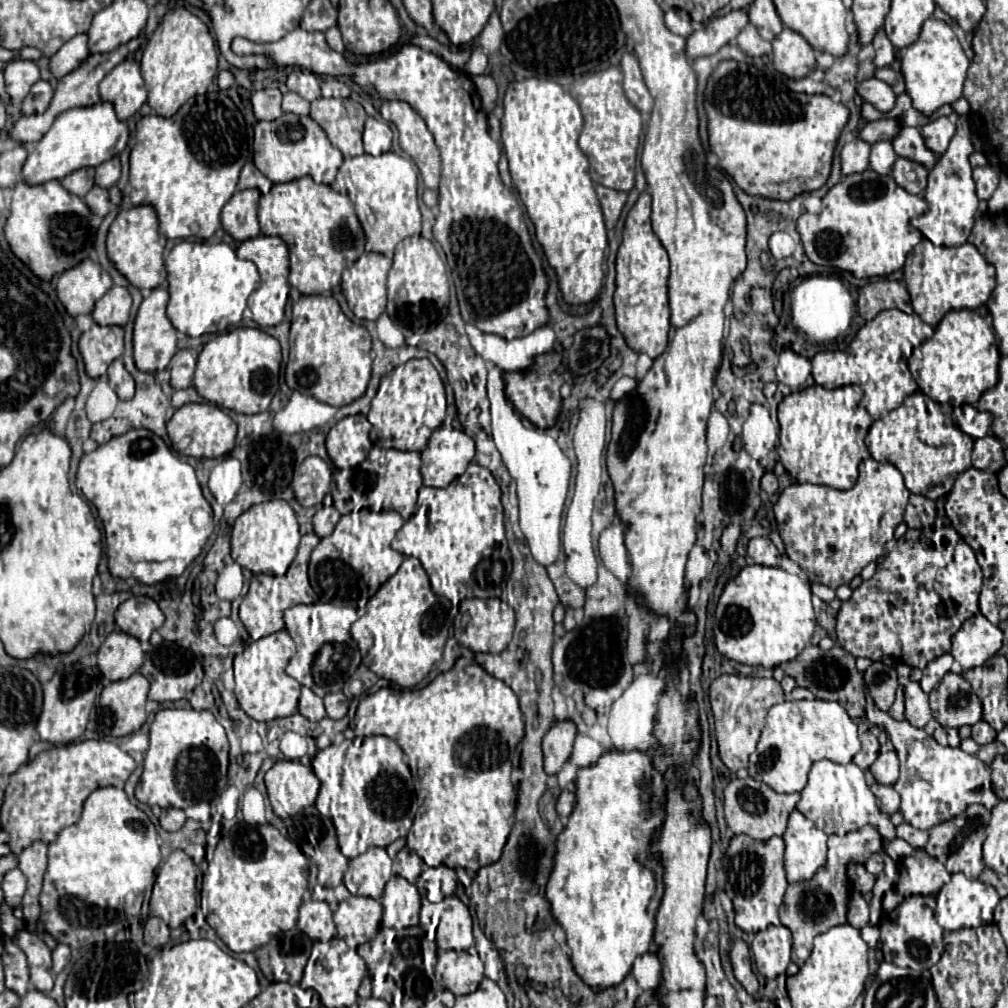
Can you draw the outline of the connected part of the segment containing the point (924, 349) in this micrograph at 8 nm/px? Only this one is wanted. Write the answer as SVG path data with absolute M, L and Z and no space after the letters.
M952 310L936 326L936 334L914 348L908 360L918 388L940 404L976 404L978 398L996 386L998 380L998 342L990 326L974 310Z

